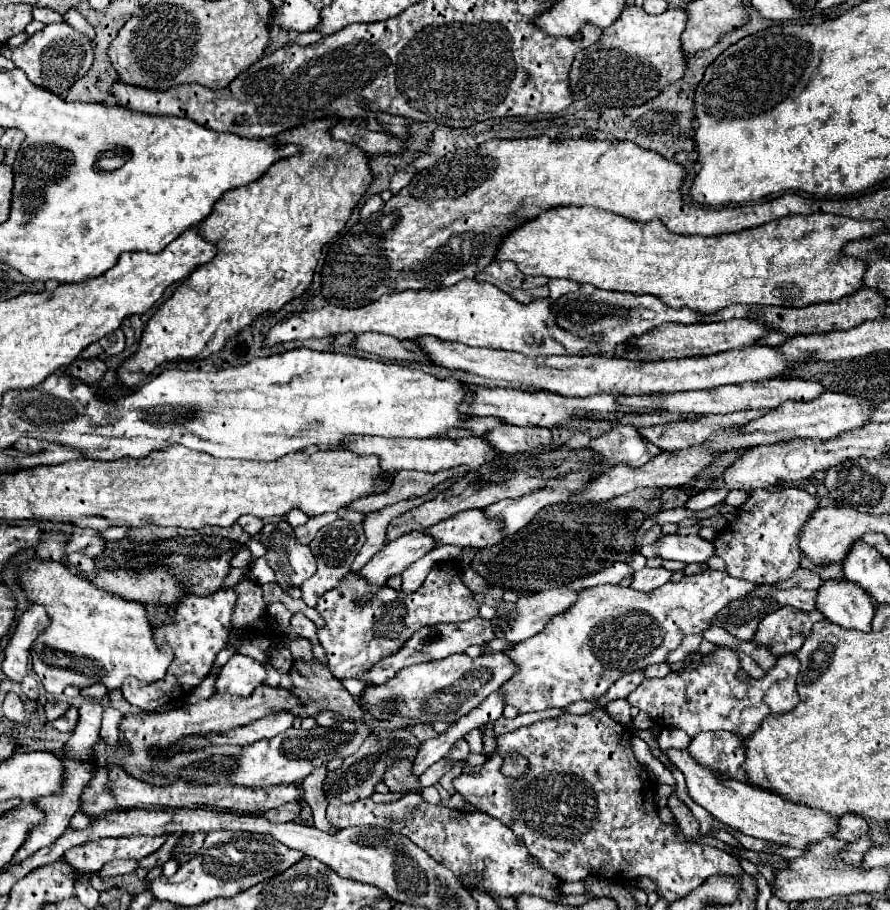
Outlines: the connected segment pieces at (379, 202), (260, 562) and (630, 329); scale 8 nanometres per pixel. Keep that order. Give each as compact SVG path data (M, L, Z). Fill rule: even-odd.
M373 195L373 197L369 197L367 201L365 201L365 205L361 207L361 217L369 217L371 213L375 213L375 211L379 211L379 209L383 209L383 199L379 197L379 195Z
M259 557L259 559L253 561L253 567L249 571L249 579L255 581L257 585L265 585L265 583L275 581L275 573L273 573L273 569L269 569L267 561L263 557Z
M597 289L593 295L585 295L581 291L567 293L557 301L553 301L553 311L557 315L557 325L563 327L565 331L571 331L573 335L579 335L579 337L595 335L595 333L605 335L601 347L591 347L589 349L591 353L607 353L607 351L611 353L615 345L641 337L669 321L689 325L709 317L709 315L701 315L699 311L689 311L689 307L681 307L681 311L665 307L665 303L657 299L657 295L625 295L621 291L601 291L601 289Z

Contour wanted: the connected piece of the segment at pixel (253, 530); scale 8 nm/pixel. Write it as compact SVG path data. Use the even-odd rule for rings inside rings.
M243 515L241 519L237 519L237 523L239 523L239 525L243 527L243 531L247 531L251 537L257 535L257 533L261 531L261 527L263 527L263 521L257 519L257 517L253 517L253 515Z

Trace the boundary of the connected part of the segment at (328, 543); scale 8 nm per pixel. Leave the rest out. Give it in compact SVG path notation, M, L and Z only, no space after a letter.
M339 519L339 521L333 521L331 525L325 525L317 531L315 539L309 543L313 555L317 555L317 573L307 579L303 585L301 585L301 591L303 591L303 601L309 605L309 607L315 607L319 597L329 591L329 589L335 589L339 579L345 577L349 573L349 565L353 563L353 559L357 557L357 553L361 551L361 547L365 545L365 531L363 531L363 523L353 523L353 521L345 521L345 519Z

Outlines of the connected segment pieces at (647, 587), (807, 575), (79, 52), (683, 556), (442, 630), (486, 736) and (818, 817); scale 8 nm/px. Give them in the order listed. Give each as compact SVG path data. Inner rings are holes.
M645 567L645 569L641 569L641 571L637 571L633 575L631 587L637 589L637 591L643 591L643 593L649 593L649 591L655 591L657 587L669 583L671 575L673 575L673 571L663 569L663 567L661 569L649 569L649 567Z
M797 569L793 573L793 579L785 579L785 583L775 583L773 587L777 589L791 589L791 587L801 587L801 589L819 589L821 587L821 577L809 569Z
M53 23L45 25L43 31L35 33L27 39L21 47L1 47L1 53L7 55L19 69L25 71L25 75L37 85L45 87L47 91L53 91L55 95L63 95L75 81L79 81L93 63L93 49L85 35L69 27L67 23Z
M665 535L661 537L659 557L661 559L675 559L683 563L707 563L713 557L713 541L701 539L699 535Z
M473 617L471 621L461 621L461 623L435 623L433 627L421 627L421 631L417 631L399 653L383 659L381 663L375 663L371 667L371 671L361 671L361 675L357 675L355 679L361 679L365 683L385 683L389 681L397 671L401 671L407 665L415 665L421 661L429 661L429 659L445 659L451 653L463 653L467 647L471 645L485 645L491 639L495 639L491 623L481 619L481 617Z
M485 725L485 727L483 727L483 751L485 751L487 755L493 755L495 747L497 747L497 741L495 741L495 737L493 737L493 729L491 729L491 725Z
M671 749L671 751L667 751L667 755L669 755L671 763L685 775L691 799L695 803L699 803L701 807L705 807L717 821L721 821L733 829L739 829L745 835L775 841L775 843L785 843L789 847L797 847L797 849L809 849L811 845L815 845L823 839L835 837L835 833L837 833L837 817L827 815L821 809L793 805L791 801L775 797L769 791L755 789L755 787L739 783L735 779L727 781L723 775L717 775L717 781L715 781L715 773L707 767L701 767L697 761L693 761L689 751Z

